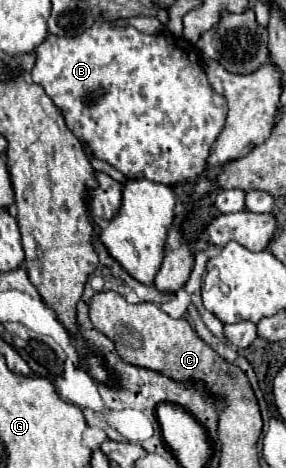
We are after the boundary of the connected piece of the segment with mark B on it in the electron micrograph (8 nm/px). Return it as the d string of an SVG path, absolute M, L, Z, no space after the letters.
M97 16L95 24L75 38L49 34L35 52L33 82L43 86L63 114L67 128L87 144L93 158L105 160L131 180L147 178L169 186L195 180L205 172L211 146L225 126L227 100L211 88L199 52L183 36L149 36L133 26L119 28L111 20Z

